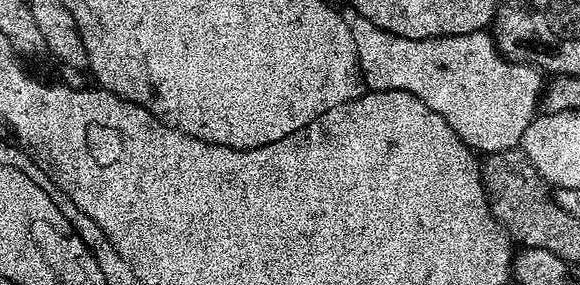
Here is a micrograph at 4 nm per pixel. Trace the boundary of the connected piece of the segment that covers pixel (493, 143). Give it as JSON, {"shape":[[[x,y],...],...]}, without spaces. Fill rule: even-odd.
{"shape":[[[360,19],[352,22],[351,30],[366,90],[411,95],[443,118],[451,131],[478,154],[516,150],[527,127],[538,116],[543,101],[542,74],[524,63],[506,61],[488,32],[410,43],[390,39]]]}

